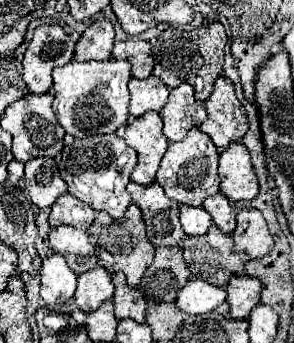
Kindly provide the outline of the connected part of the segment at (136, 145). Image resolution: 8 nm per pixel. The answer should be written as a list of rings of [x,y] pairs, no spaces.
[[[148,111],[146,115],[136,117],[126,125],[124,139],[138,153],[138,165],[134,167],[130,179],[140,185],[152,183],[168,147],[168,139],[160,127],[160,115],[156,111]]]

